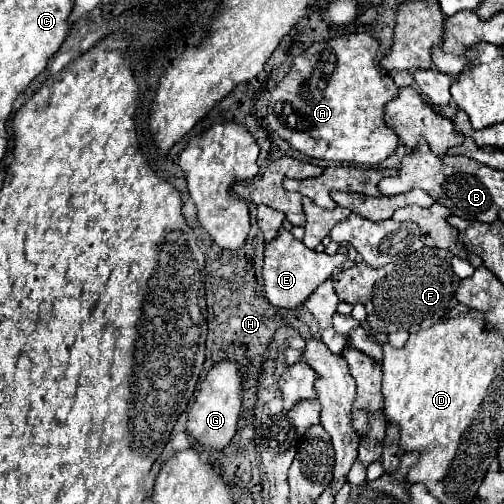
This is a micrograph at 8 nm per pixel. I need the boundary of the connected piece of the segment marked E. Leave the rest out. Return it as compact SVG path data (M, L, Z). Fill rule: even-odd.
M282 227L278 235L270 243L266 243L266 251L264 251L262 277L264 277L266 299L276 307L296 309L316 291L318 285L330 279L336 269L342 269L346 259L348 257L342 253L328 255L328 253L318 253L314 249L308 249L304 247L302 241L298 241L290 231Z

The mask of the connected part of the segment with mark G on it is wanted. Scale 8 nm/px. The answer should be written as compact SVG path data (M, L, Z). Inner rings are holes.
M230 359L216 363L206 373L202 383L198 385L196 399L194 399L192 409L188 413L186 431L190 435L194 435L202 445L208 445L208 447L222 449L224 445L228 445L236 433L236 423L240 417L240 409L242 409L240 393L242 393L242 373L240 373L238 365Z

